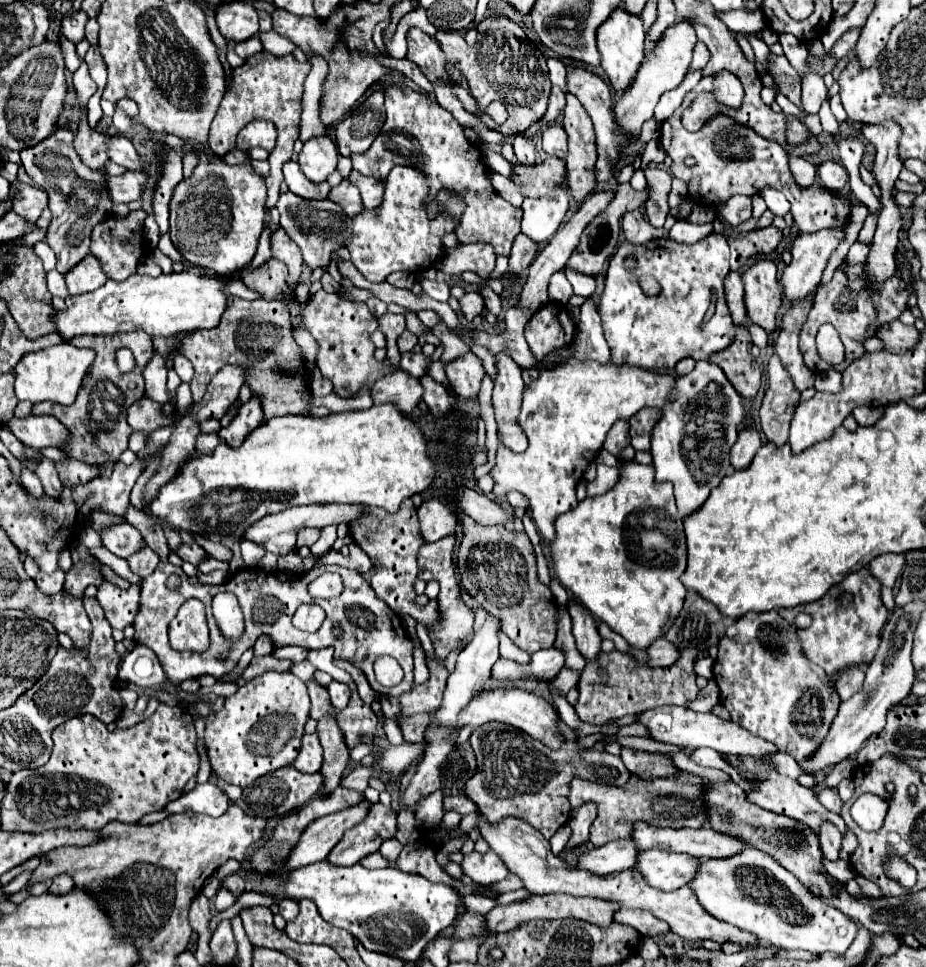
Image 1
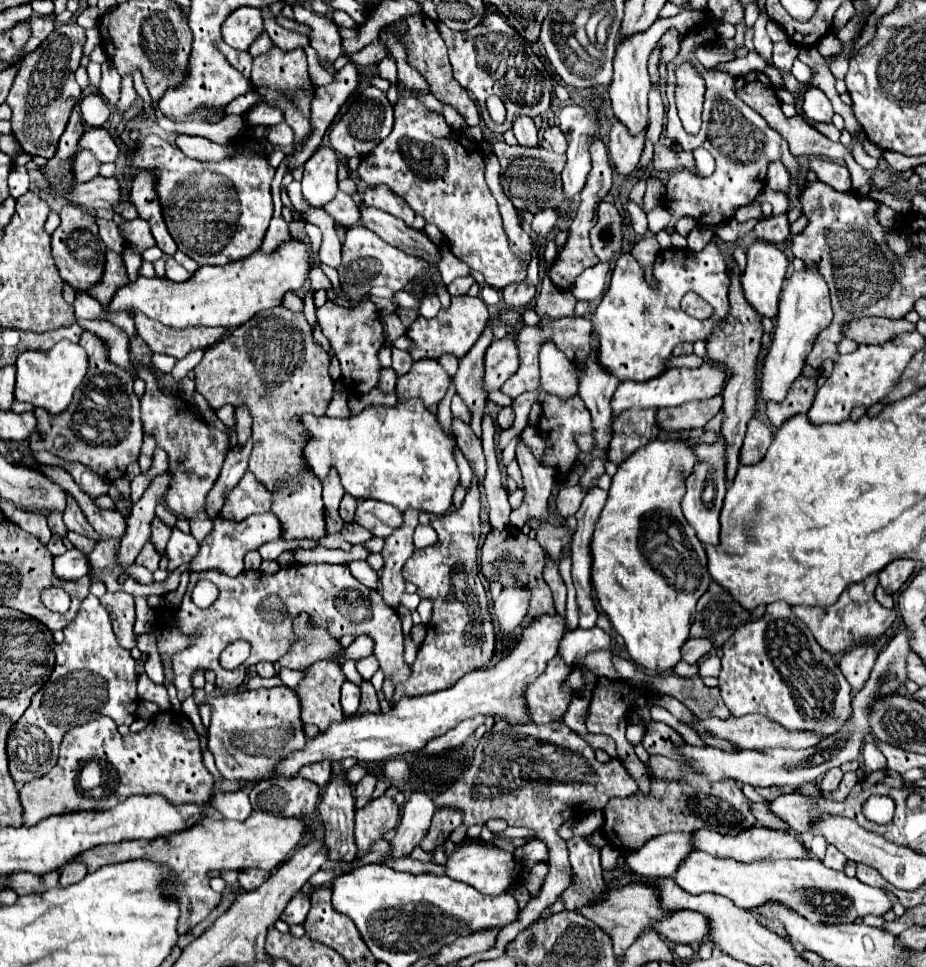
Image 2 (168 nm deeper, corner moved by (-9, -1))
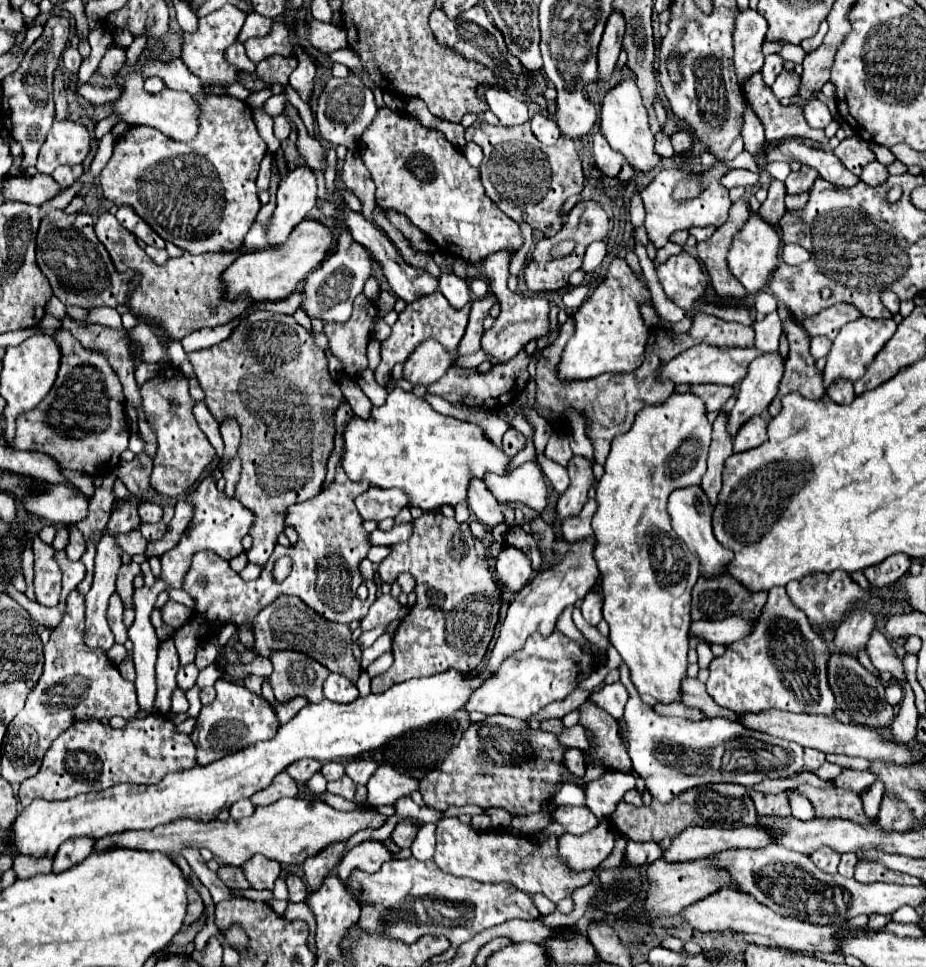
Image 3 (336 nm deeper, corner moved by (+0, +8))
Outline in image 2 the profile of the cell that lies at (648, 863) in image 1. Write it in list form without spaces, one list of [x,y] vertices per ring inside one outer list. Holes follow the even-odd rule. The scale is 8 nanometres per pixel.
[[[695,850],[679,866],[675,882],[689,894],[721,894],[745,910],[763,906],[767,902],[779,902],[815,924],[851,924],[867,914],[885,916],[889,910],[893,910],[893,900],[887,896],[887,892],[867,886],[857,878],[847,878],[845,872],[835,872],[815,858],[739,862],[733,858],[715,858]]]

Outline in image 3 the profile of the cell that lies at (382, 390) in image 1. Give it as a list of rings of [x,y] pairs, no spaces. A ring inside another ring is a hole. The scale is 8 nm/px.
[[[424,341],[404,363],[404,379],[412,385],[432,385],[452,365],[454,355],[438,341]]]

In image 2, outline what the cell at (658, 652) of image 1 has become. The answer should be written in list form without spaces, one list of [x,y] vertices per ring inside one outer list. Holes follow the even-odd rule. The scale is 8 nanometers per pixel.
[[[689,638],[683,646],[683,660],[689,664],[695,664],[701,656],[709,654],[715,648],[715,644],[709,638]]]

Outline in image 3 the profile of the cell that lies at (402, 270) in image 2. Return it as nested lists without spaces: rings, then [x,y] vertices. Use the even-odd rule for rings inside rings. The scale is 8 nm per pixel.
[[[342,229],[342,233],[336,237],[332,255],[324,259],[320,269],[314,269],[314,273],[310,273],[310,277],[306,279],[306,287],[304,287],[306,299],[302,303],[302,309],[310,317],[318,317],[322,321],[348,321],[352,313],[352,303],[356,295],[362,293],[362,287],[366,279],[372,277],[370,273],[374,271],[376,265],[378,263],[370,255],[370,251],[362,243],[354,241],[348,229]]]

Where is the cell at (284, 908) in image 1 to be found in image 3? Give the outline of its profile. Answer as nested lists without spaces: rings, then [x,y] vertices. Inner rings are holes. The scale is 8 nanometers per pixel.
[[[290,875],[286,879],[286,885],[288,885],[288,901],[290,903],[300,903],[306,899],[308,887],[304,885],[304,881],[298,875]]]

